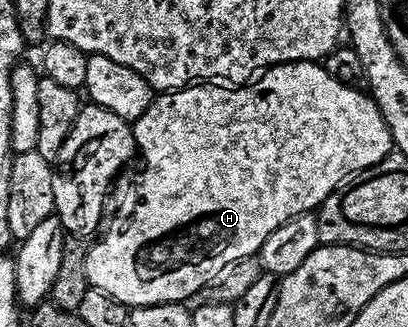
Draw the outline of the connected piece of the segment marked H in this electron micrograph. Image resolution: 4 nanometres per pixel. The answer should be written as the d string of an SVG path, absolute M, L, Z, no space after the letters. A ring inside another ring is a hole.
M288 61L285 65L270 66L262 75L256 76L250 83L240 84L238 87L228 87L223 83L192 83L185 89L176 89L174 91L163 91L152 100L151 105L144 113L141 114L136 121L133 122L133 132L135 134L135 144L137 146L138 156L143 156L143 178L139 181L139 202L135 205L135 210L131 213L131 218L127 221L127 226L120 233L111 233L104 241L93 244L87 250L87 284L92 289L100 289L108 293L113 299L117 299L121 304L128 307L136 305L156 305L157 303L165 303L166 301L186 302L186 297L194 298L200 289L205 287L205 283L209 283L209 279L213 279L213 275L217 275L217 271L221 271L221 267L225 267L225 263L233 263L242 257L254 257L258 254L259 249L265 243L265 239L269 239L269 235L273 235L273 231L277 231L277 227L281 227L290 219L302 213L309 213L318 210L320 203L329 196L332 191L346 181L353 173L360 173L361 170L367 169L370 165L376 165L382 157L392 152L391 132L385 123L385 119L381 115L381 111L375 105L375 101L362 88L356 87L354 84L346 85L338 82L333 75L326 72L322 64L313 61Z

